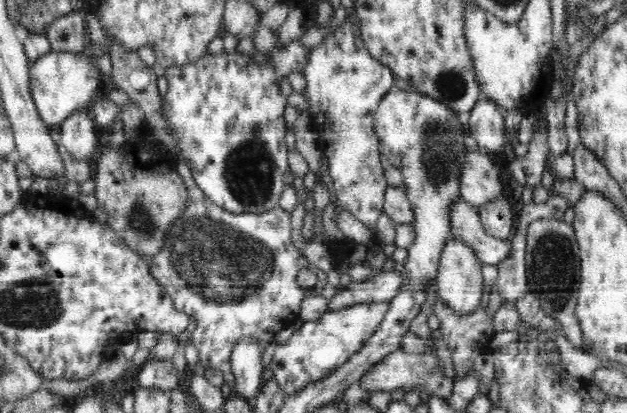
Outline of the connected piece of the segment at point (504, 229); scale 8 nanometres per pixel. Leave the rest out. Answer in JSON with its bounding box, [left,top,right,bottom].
[477,197,515,240]

